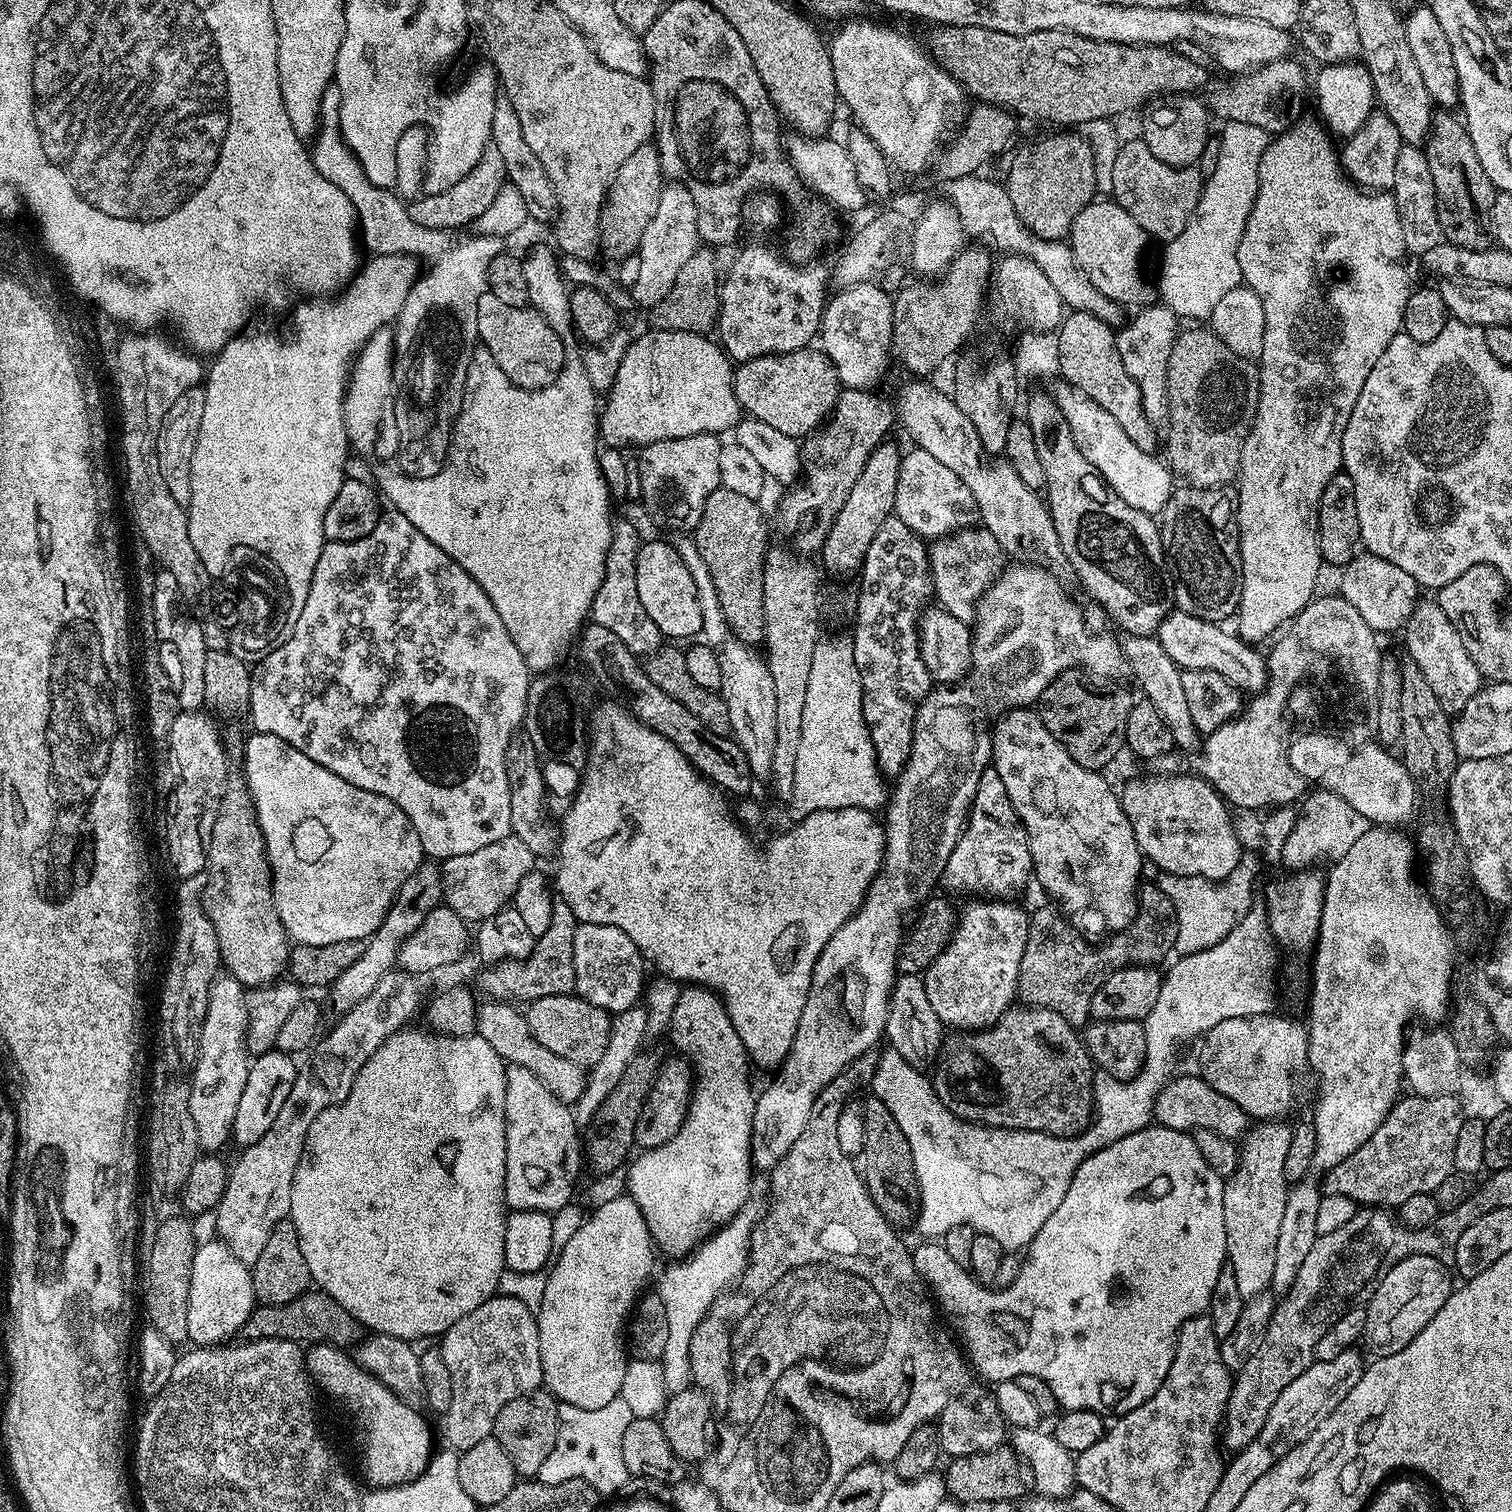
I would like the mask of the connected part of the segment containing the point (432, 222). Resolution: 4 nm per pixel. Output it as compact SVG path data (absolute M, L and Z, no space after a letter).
M490 146L482 150L482 158L478 158L474 170L470 170L470 174L462 178L462 182L450 186L450 190L442 190L442 194L417 195L417 200L413 204L409 203L407 210L410 218L418 222L418 226L426 226L439 232L448 232L453 230L452 228L464 228L467 224L469 227L475 225L476 220L482 214L486 214L490 202L498 198L498 190L506 187L507 179L506 167L502 162L500 151Z

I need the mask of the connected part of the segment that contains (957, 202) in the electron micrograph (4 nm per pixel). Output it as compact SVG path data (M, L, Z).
M975 174L960 177L957 180L947 181L947 199L960 219L960 225L964 228L965 237L972 236L977 245L985 249L997 248L997 253L1009 256L1025 256L1030 258L1046 274L1046 279L1054 285L1054 290L1062 298L1065 309L1074 312L1093 312L1102 322L1113 326L1119 325L1121 305L1108 300L1106 294L1102 294L1086 278L1086 274L1078 266L1078 262L1072 253L1071 243L1064 240L1043 240L1032 234L1032 231L1023 224L1014 210L1014 202L1010 202L1010 194L1003 183L995 184L987 180L984 174Z

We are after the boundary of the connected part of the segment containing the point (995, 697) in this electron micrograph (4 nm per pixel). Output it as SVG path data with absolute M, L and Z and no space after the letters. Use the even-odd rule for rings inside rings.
M1012 562L1001 571L1000 575L993 580L990 587L982 594L982 598L976 604L976 619L972 633L972 659L964 679L955 686L933 687L932 691L920 701L917 707L914 726L912 727L912 749L908 755L908 760L904 763L903 768L900 769L899 776L895 777L894 784L896 784L896 789L893 792L891 789L890 795L886 800L886 807L882 812L884 863L880 865L880 872L872 880L870 890L866 894L862 906L856 911L855 916L849 918L829 938L824 949L818 954L816 965L812 971L812 981L810 982L810 990L806 998L806 1006L802 1006L802 1018L798 1018L798 1030L794 1034L794 1042L786 1054L784 1063L780 1065L775 1073L775 1076L777 1075L776 1081L764 1093L761 1091L757 1095L756 1105L754 1106L754 1118L752 1119L752 1137L750 1138L752 1162L757 1169L771 1170L783 1158L786 1150L790 1150L790 1146L798 1138L798 1134L802 1134L802 1126L806 1126L806 1118L810 1118L810 1109L814 1107L814 1098L818 1098L818 1094L822 1094L824 1087L830 1082L834 1082L834 1078L838 1078L838 1074L842 1074L842 1070L846 1065L854 1062L854 1058L873 1051L877 1047L876 1043L879 1042L880 1036L883 1037L885 1035L884 1027L888 1017L888 999L898 975L896 959L900 953L900 941L903 940L906 931L904 916L909 915L908 917L911 917L923 905L924 901L937 891L942 870L946 870L946 862L950 862L950 854L954 854L954 846L958 846L958 838L964 833L964 825L968 822L968 812L972 808L974 794L978 790L978 782L982 778L984 771L992 763L993 721L1001 714L1013 708L1026 708L1035 705L1046 690L1046 686L1050 686L1050 682L1054 682L1054 678L1058 678L1058 674L1062 674L1067 668L1082 668L1085 672L1096 678L1120 678L1120 675L1125 675L1128 672L1128 660L1124 657L1121 641L1119 639L1115 640L1112 636L1100 636L1104 634L1097 634L1093 629L1087 627L1086 616L1082 608L1080 612L1079 606L1064 593L1063 586L1047 571L1051 572L1047 567L1041 566L1036 562Z

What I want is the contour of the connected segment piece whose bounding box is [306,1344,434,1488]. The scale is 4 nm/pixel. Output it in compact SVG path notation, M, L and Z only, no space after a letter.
M313 1344L306 1352L306 1367L317 1389L323 1395L325 1392L338 1407L344 1408L345 1414L352 1419L356 1436L360 1439L360 1468L369 1480L369 1485L372 1488L389 1488L418 1478L434 1455L432 1432L428 1429L423 1414L416 1412L420 1410L397 1397L383 1382L361 1367L349 1353L347 1356L344 1352L347 1351L343 1347L334 1344Z

